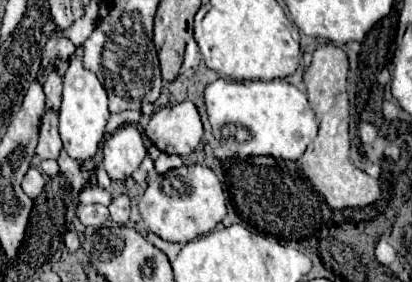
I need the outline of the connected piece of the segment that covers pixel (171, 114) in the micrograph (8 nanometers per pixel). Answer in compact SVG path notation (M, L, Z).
M193 102L157 110L145 126L147 138L167 154L191 154L203 138L203 124Z

